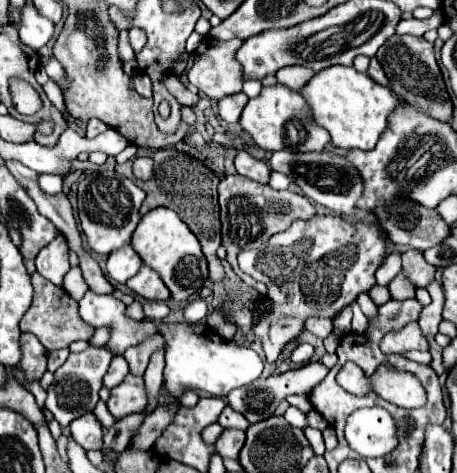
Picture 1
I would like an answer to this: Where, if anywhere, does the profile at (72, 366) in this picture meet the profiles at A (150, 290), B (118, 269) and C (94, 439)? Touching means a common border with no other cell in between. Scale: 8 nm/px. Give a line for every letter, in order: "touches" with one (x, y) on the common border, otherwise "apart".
A: apart
B: apart
C: touches (76, 418)

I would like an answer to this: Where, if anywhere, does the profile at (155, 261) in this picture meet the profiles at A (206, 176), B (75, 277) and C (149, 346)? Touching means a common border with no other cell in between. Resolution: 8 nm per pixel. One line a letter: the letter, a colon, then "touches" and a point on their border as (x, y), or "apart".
A: touches (190, 230)
B: apart
C: apart

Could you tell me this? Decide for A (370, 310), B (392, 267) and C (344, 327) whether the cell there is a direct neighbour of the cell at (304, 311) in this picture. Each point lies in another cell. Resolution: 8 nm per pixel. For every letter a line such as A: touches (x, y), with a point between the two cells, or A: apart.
A: touches (358, 294)
B: touches (378, 267)
C: touches (340, 311)

